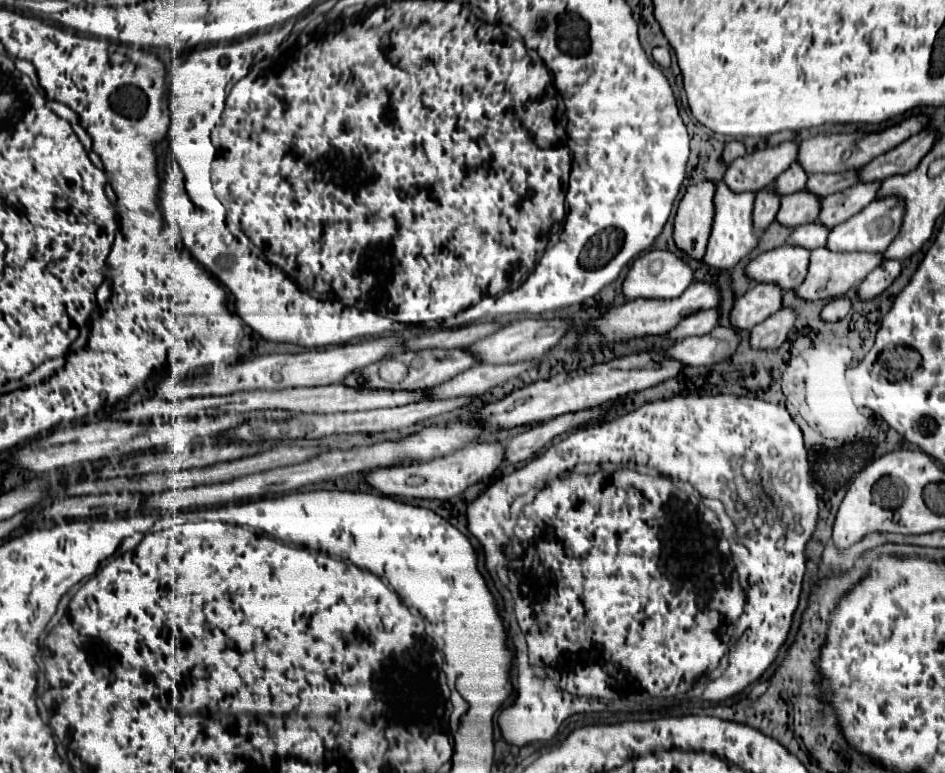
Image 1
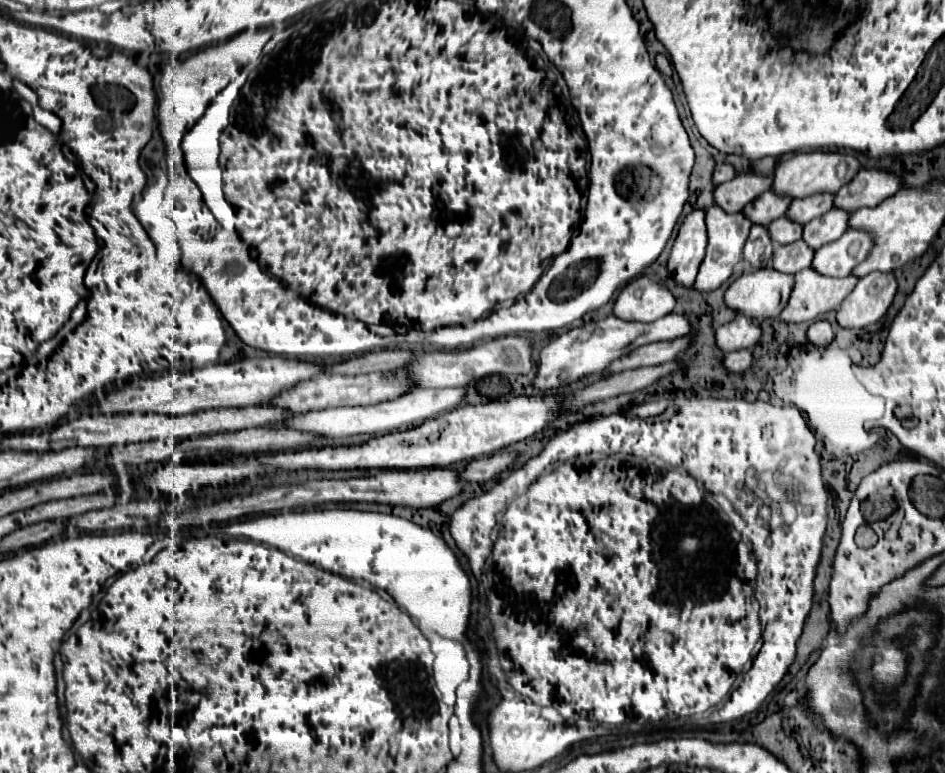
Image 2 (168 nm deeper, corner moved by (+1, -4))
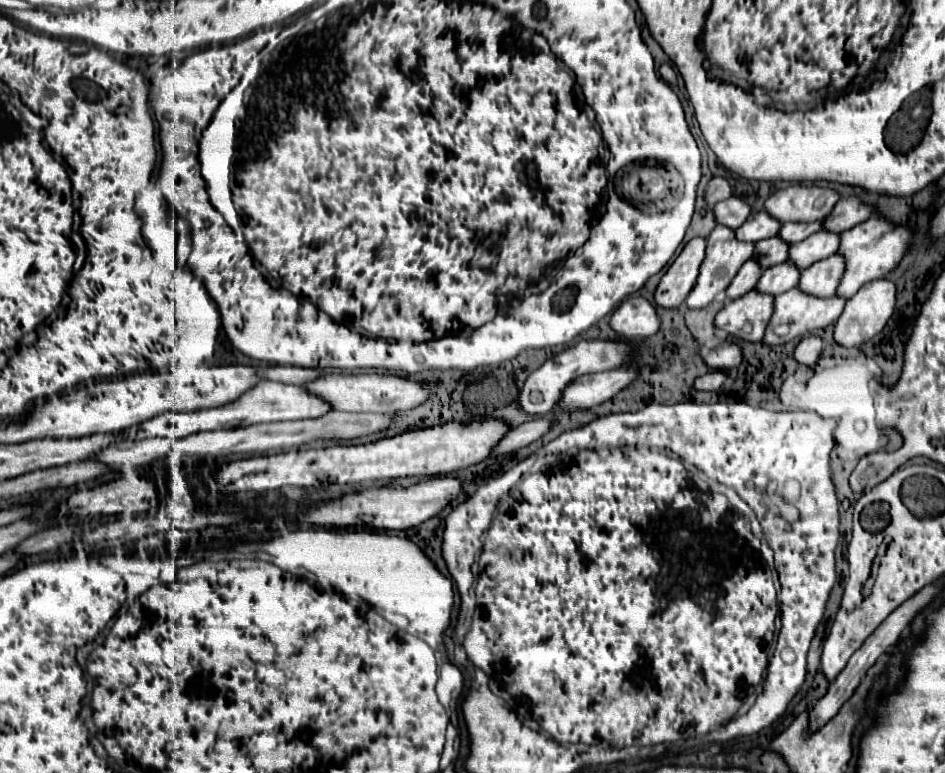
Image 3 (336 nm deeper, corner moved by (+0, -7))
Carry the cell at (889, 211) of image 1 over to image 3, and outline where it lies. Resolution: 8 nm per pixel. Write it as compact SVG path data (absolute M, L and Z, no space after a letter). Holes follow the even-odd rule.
M834 253L832 257L822 259L820 263L812 263L802 271L800 289L816 297L832 297L836 295L844 269L844 257L840 253Z

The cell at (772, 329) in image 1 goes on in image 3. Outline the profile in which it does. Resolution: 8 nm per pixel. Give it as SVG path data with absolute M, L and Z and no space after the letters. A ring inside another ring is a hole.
M710 371L710 373L702 375L702 377L698 377L694 381L694 387L702 389L702 391L718 391L724 385L726 379L728 379L726 371Z

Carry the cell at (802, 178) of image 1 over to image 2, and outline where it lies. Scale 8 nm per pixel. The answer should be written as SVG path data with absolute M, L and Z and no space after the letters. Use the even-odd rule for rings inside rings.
M773 190L763 192L757 200L753 200L753 204L747 204L743 208L743 214L747 220L751 220L753 224L761 224L767 226L773 220L785 216L787 208L789 208L791 200L789 198L781 198L777 196Z

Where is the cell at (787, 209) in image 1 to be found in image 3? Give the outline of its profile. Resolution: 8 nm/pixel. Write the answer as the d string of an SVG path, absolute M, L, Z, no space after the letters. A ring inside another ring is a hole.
M776 235L774 239L758 241L756 249L754 249L754 255L758 255L760 265L766 269L766 267L772 267L776 263L786 261L788 259L788 249L790 249L790 245Z

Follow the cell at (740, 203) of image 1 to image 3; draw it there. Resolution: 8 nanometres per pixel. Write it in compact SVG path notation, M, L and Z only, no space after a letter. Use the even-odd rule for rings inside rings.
M716 225L708 237L708 247L706 247L706 259L700 267L700 277L694 285L694 289L690 291L688 299L686 299L686 305L688 309L702 309L706 307L718 293L726 291L726 287L732 283L732 279L736 277L738 269L742 267L742 263L746 259L750 259L754 255L754 243L742 243L736 233L728 227L722 227L722 225Z

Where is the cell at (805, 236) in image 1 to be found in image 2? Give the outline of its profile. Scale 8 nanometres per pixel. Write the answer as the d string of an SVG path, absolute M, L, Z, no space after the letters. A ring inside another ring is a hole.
M797 240L789 246L779 246L773 252L773 270L783 272L783 274L797 274L805 268L811 266L813 260L813 250L803 242Z

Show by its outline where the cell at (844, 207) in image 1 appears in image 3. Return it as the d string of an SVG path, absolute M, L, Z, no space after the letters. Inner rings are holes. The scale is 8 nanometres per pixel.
M818 231L810 237L806 237L802 243L794 243L790 247L790 259L800 267L806 269L812 263L826 259L830 255L834 255L840 247L840 235L834 231Z

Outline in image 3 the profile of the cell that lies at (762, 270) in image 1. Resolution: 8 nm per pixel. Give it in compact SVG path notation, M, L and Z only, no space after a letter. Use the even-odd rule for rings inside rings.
M748 291L742 299L732 299L724 305L724 309L716 315L716 327L728 331L736 339L746 341L762 341L770 315L774 313L774 297Z

